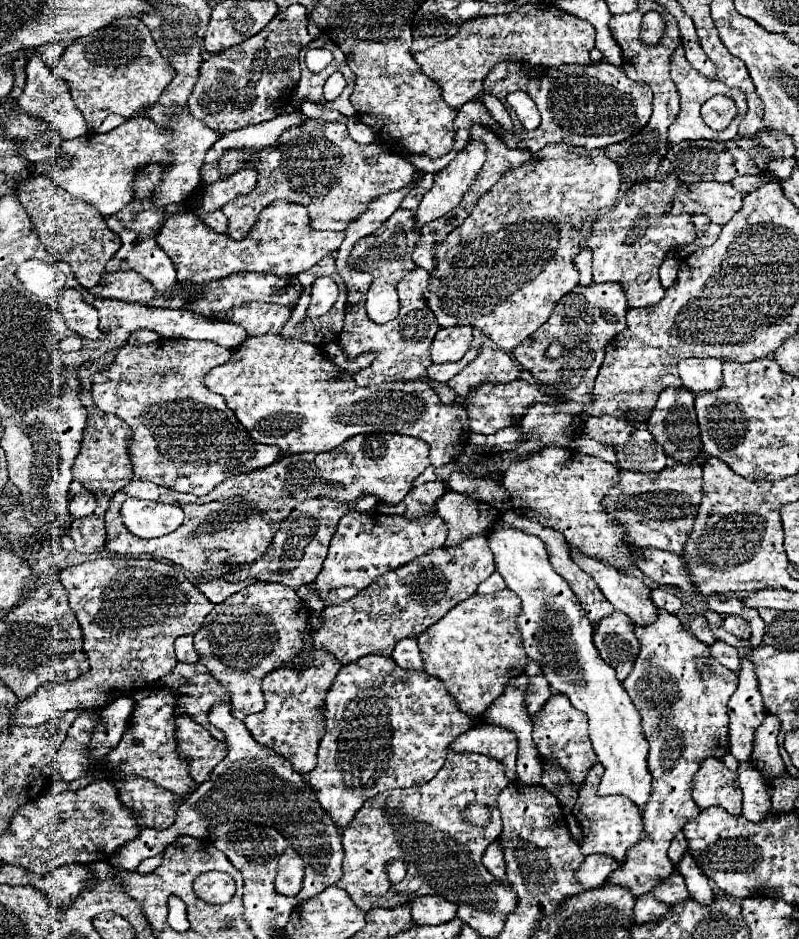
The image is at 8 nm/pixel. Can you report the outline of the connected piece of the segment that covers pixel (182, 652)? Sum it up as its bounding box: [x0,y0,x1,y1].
[174,635,198,663]

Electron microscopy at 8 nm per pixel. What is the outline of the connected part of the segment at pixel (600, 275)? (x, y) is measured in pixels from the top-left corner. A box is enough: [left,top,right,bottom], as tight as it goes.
[584,159,696,307]

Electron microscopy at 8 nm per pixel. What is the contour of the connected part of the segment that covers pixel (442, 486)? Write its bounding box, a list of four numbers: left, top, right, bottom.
[378,481,446,519]

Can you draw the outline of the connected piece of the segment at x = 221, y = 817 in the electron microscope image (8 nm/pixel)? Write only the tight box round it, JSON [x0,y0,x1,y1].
[110,699,342,901]

